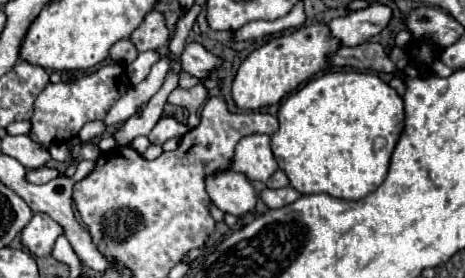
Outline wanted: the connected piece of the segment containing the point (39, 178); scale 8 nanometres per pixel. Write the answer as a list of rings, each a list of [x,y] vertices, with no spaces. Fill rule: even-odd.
[[[42,166],[38,170],[28,170],[28,182],[32,184],[46,184],[50,180],[54,180],[58,176],[58,170],[56,168],[48,168],[48,166]]]

